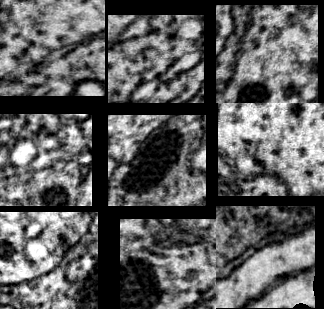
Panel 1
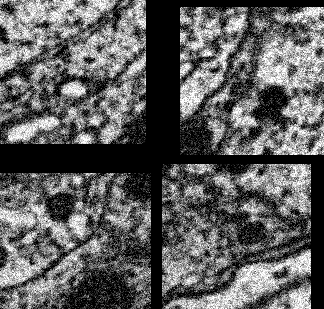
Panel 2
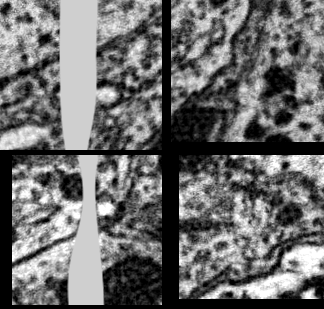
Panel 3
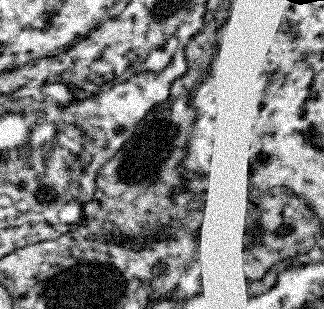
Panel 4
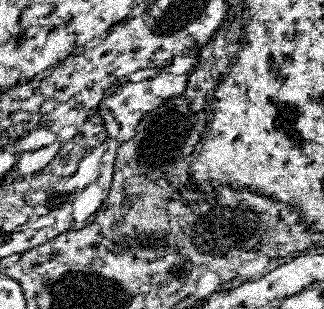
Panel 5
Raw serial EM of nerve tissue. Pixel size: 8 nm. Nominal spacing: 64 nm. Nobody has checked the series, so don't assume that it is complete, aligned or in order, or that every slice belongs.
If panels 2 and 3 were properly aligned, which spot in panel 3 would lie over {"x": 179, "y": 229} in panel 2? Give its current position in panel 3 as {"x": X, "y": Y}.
{"x": 222, "y": 209}

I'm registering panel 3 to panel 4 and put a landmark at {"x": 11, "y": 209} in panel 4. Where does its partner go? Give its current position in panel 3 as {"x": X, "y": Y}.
{"x": 32, "y": 202}

